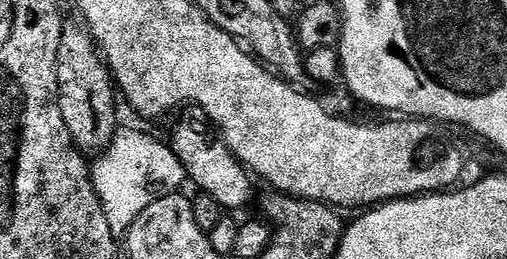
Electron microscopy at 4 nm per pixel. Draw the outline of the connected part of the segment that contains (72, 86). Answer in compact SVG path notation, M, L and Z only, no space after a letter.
M63 24L62 38L58 41L58 106L60 115L64 115L64 123L75 146L83 154L94 155L110 144L111 138L120 128L118 109L114 106L116 86L101 52L95 46L93 37L81 24L78 25Z

